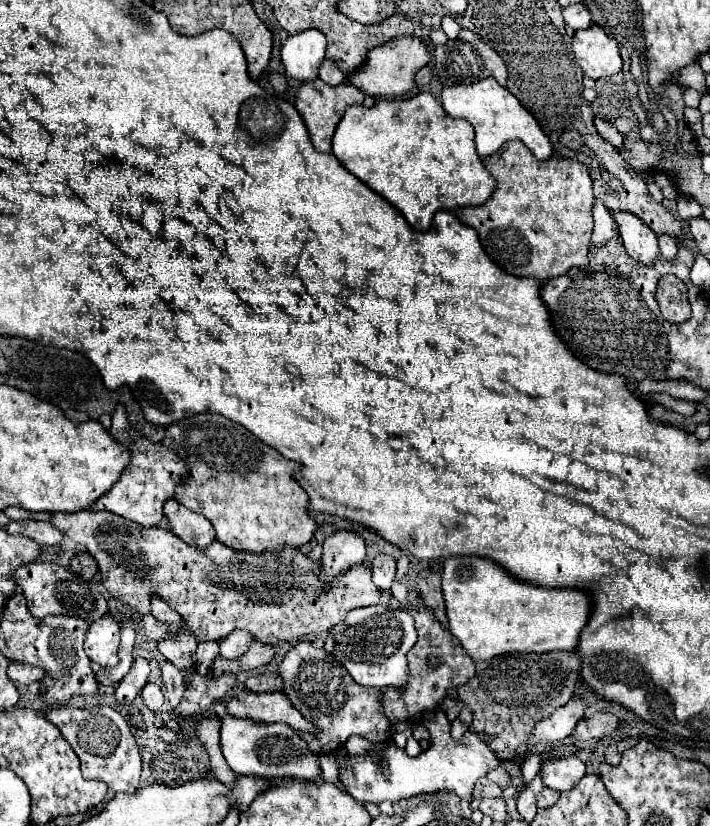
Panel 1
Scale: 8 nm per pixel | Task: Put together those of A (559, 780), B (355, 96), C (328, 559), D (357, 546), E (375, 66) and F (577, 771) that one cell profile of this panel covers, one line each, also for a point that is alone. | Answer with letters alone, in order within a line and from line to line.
A F
B
C D
E

